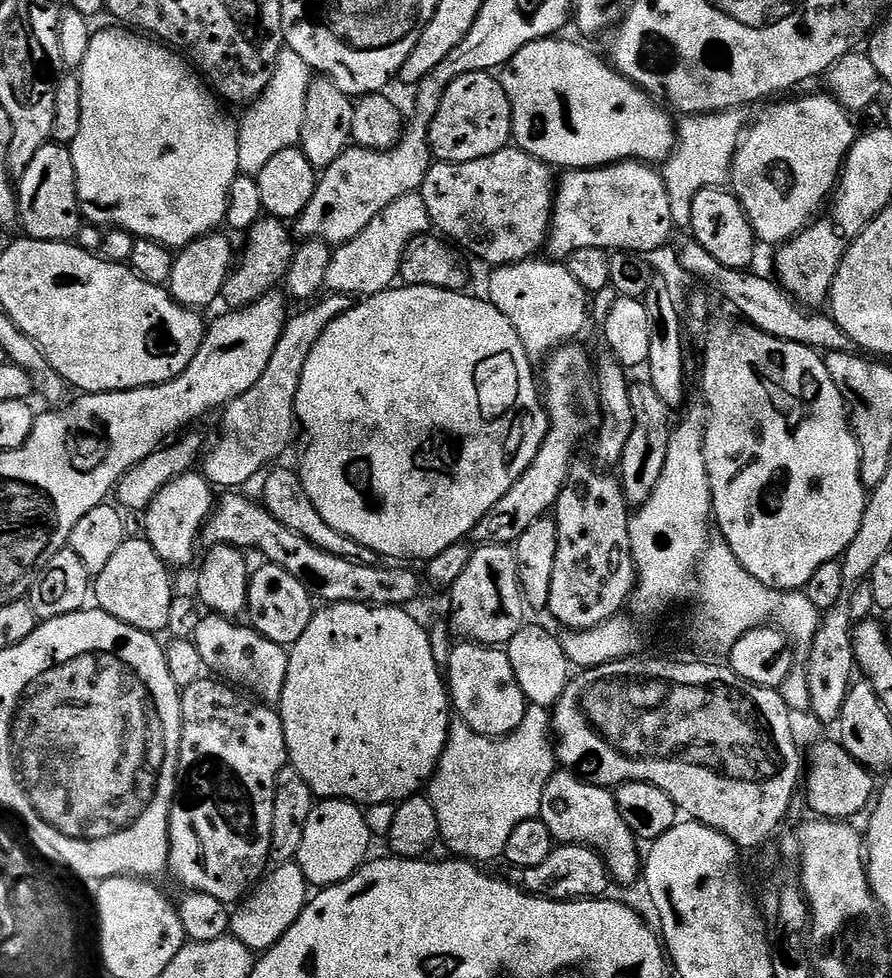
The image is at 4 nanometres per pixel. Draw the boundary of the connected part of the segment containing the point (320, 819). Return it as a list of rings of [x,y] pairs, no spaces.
[[[321,799],[313,803],[310,818],[306,818],[306,830],[295,863],[299,864],[309,885],[317,889],[329,888],[332,884],[341,884],[364,865],[369,859],[371,844],[374,844],[374,837],[366,826],[361,805],[351,800]]]

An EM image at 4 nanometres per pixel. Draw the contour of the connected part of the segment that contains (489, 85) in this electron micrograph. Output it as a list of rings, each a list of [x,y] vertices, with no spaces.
[[[491,71],[462,74],[450,82],[444,92],[442,102],[436,111],[434,122],[428,128],[428,141],[432,147],[433,157],[437,161],[466,163],[474,159],[486,158],[496,151],[509,147],[512,140],[512,111],[510,98],[506,98],[506,90],[500,85],[499,79]]]

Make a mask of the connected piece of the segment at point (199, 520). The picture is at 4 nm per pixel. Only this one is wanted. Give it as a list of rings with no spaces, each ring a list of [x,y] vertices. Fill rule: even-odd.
[[[189,470],[174,478],[158,494],[154,494],[154,502],[144,509],[143,539],[162,558],[164,563],[173,569],[184,568],[196,556],[196,540],[201,539],[208,517],[214,507],[213,485],[199,471]]]

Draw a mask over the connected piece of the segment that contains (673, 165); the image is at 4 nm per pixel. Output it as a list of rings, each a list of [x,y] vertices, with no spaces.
[[[740,110],[731,112],[704,112],[701,116],[684,116],[676,124],[676,144],[668,159],[663,161],[662,175],[666,182],[666,194],[670,194],[670,214],[677,229],[691,229],[690,210],[694,194],[707,188],[727,185],[732,171],[732,159],[746,128],[745,113]]]

